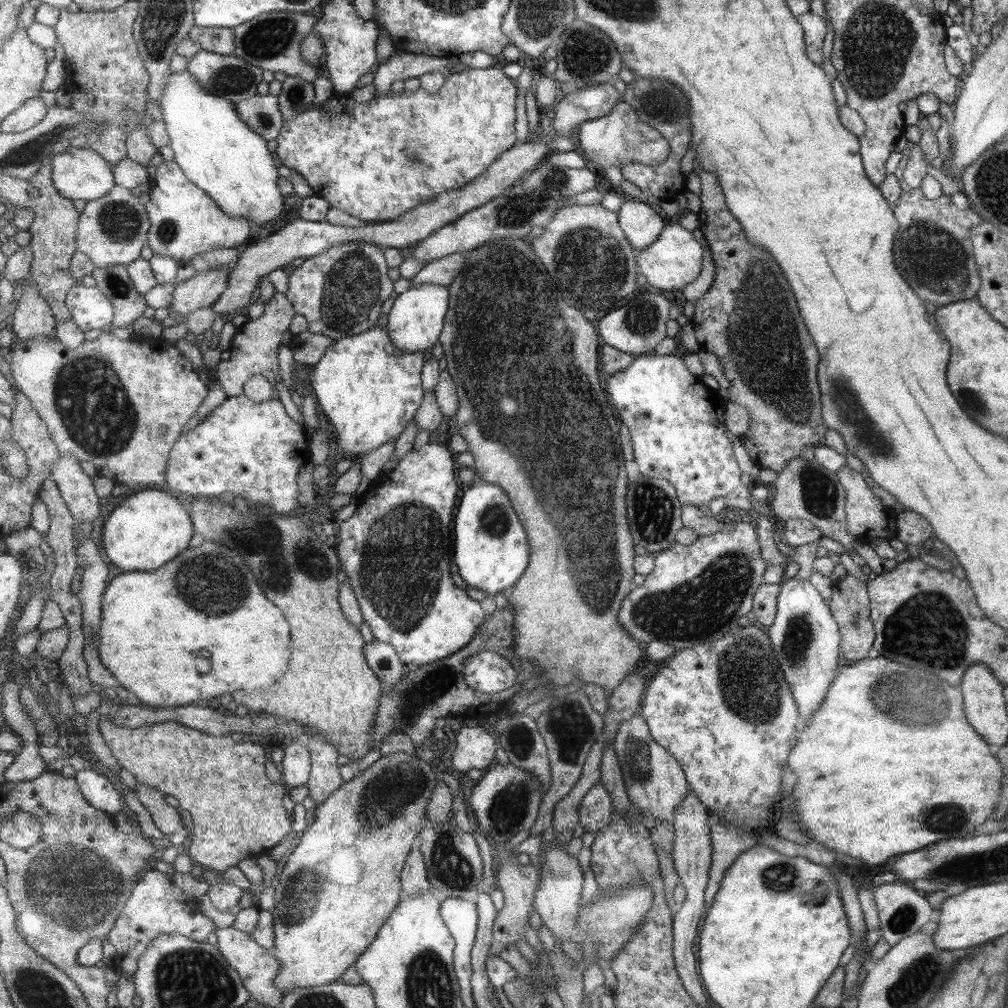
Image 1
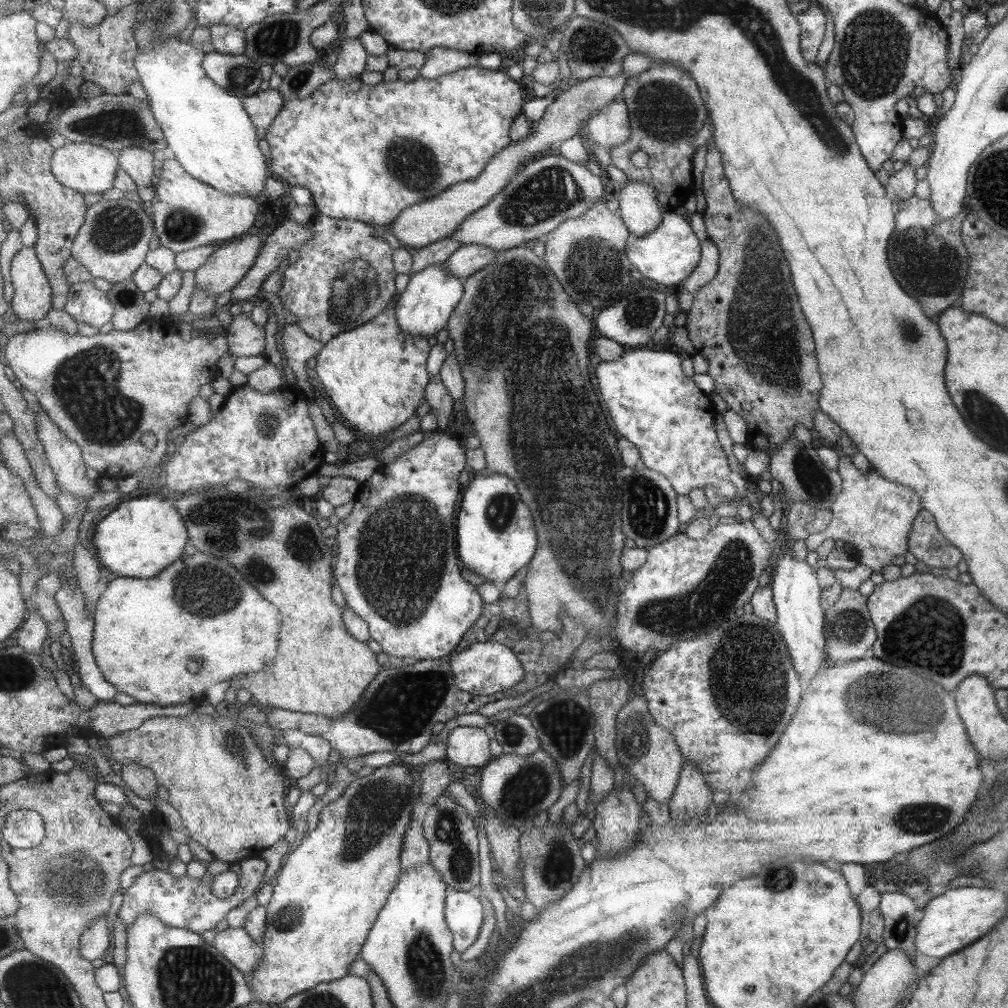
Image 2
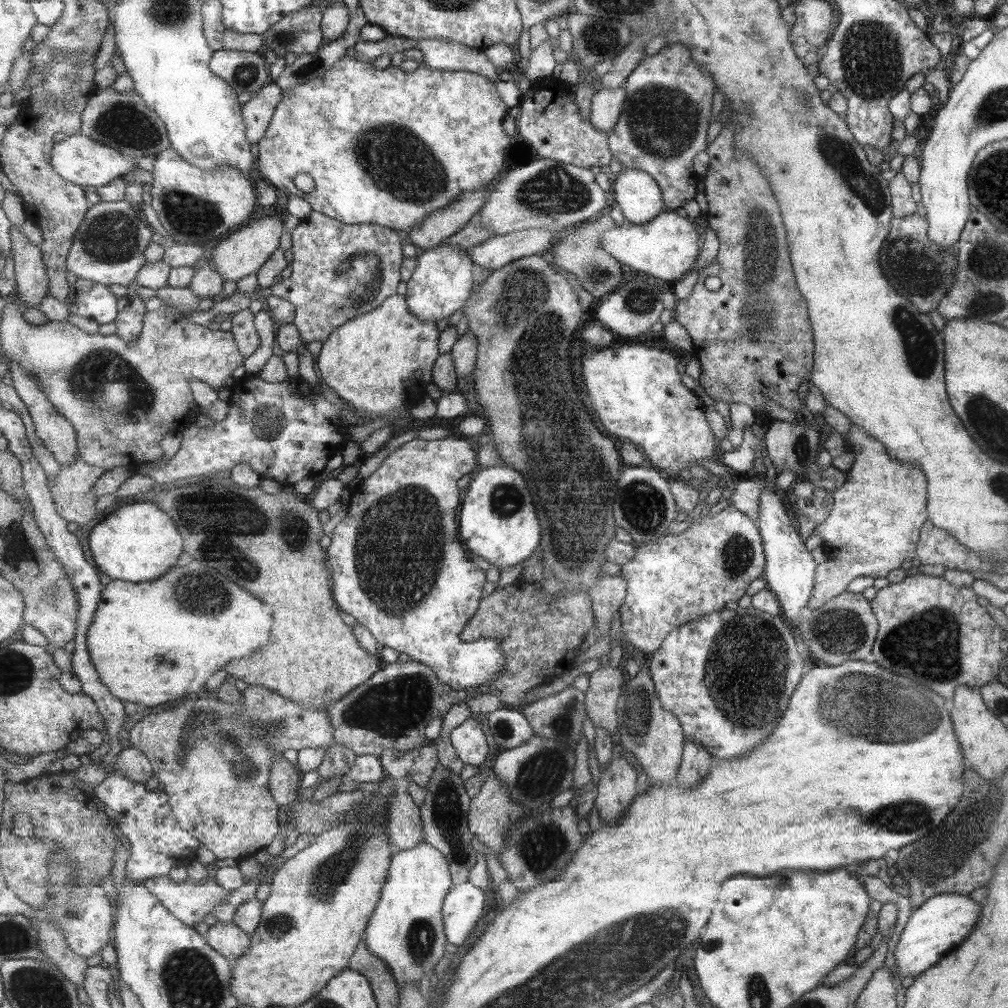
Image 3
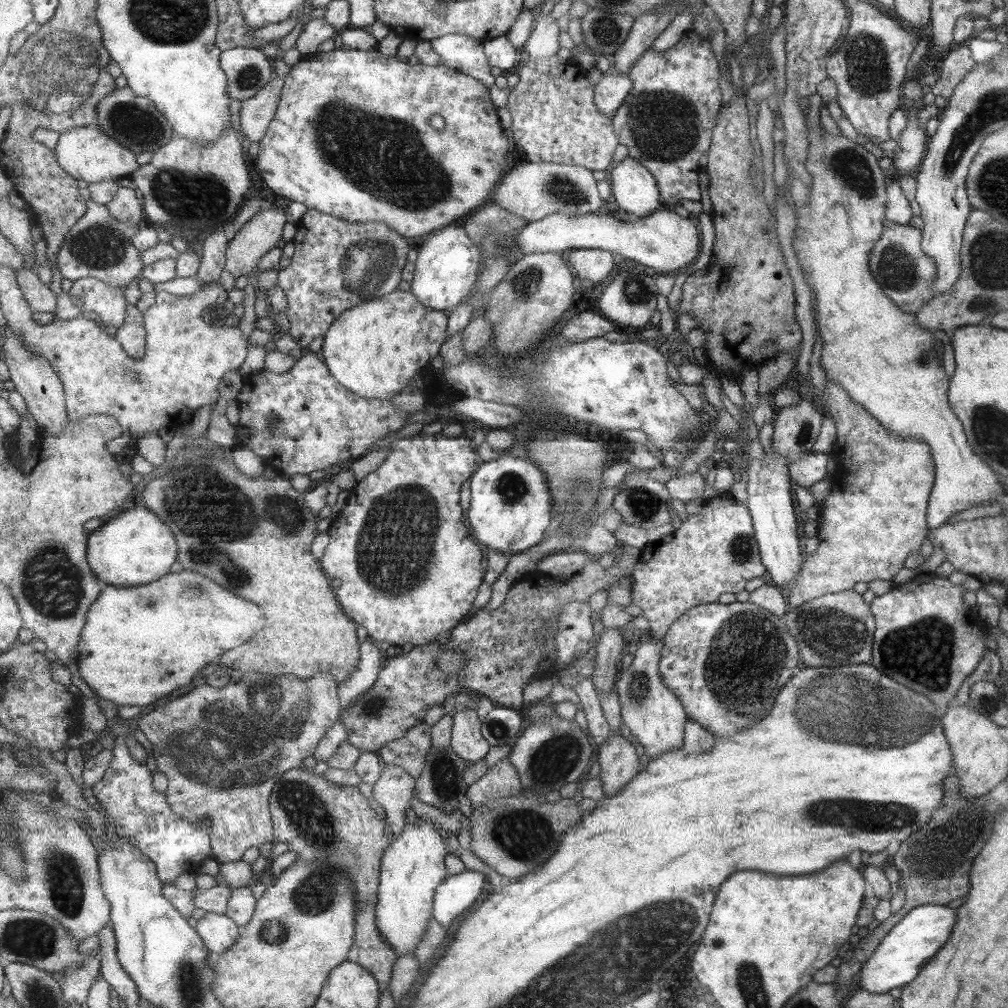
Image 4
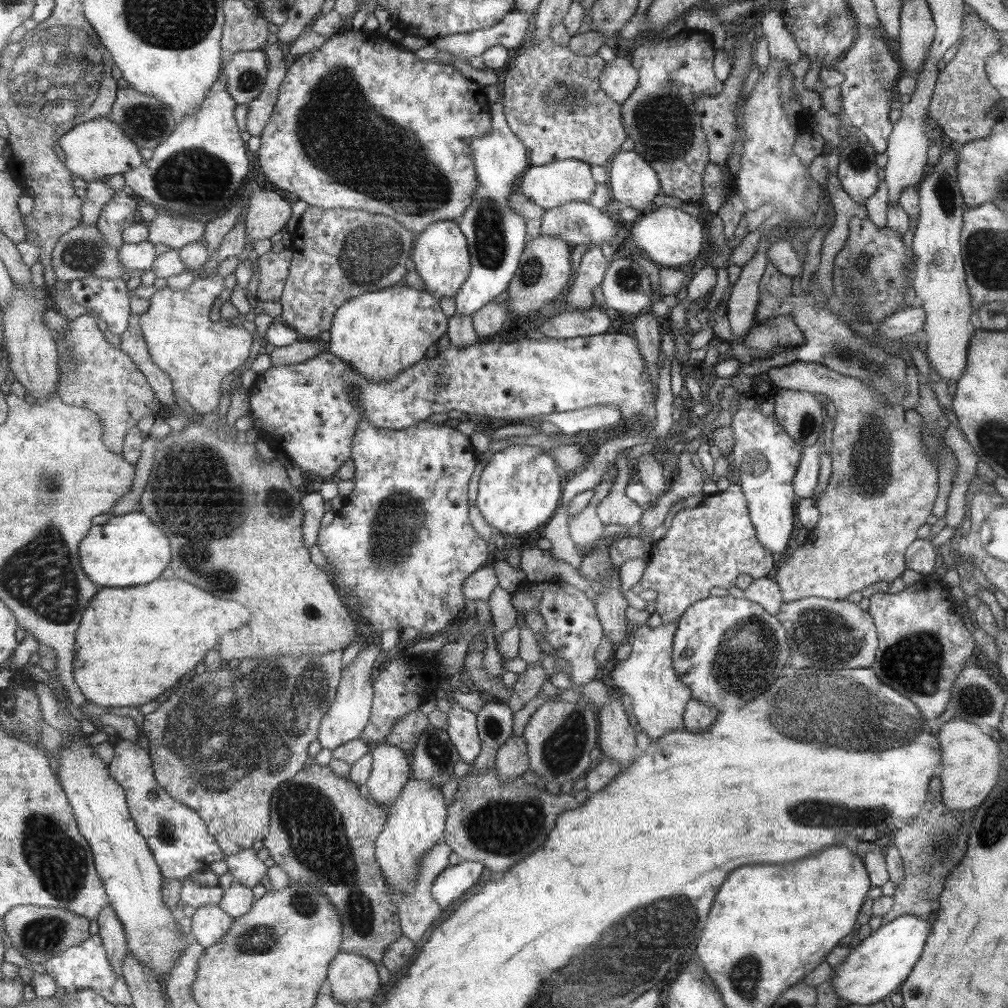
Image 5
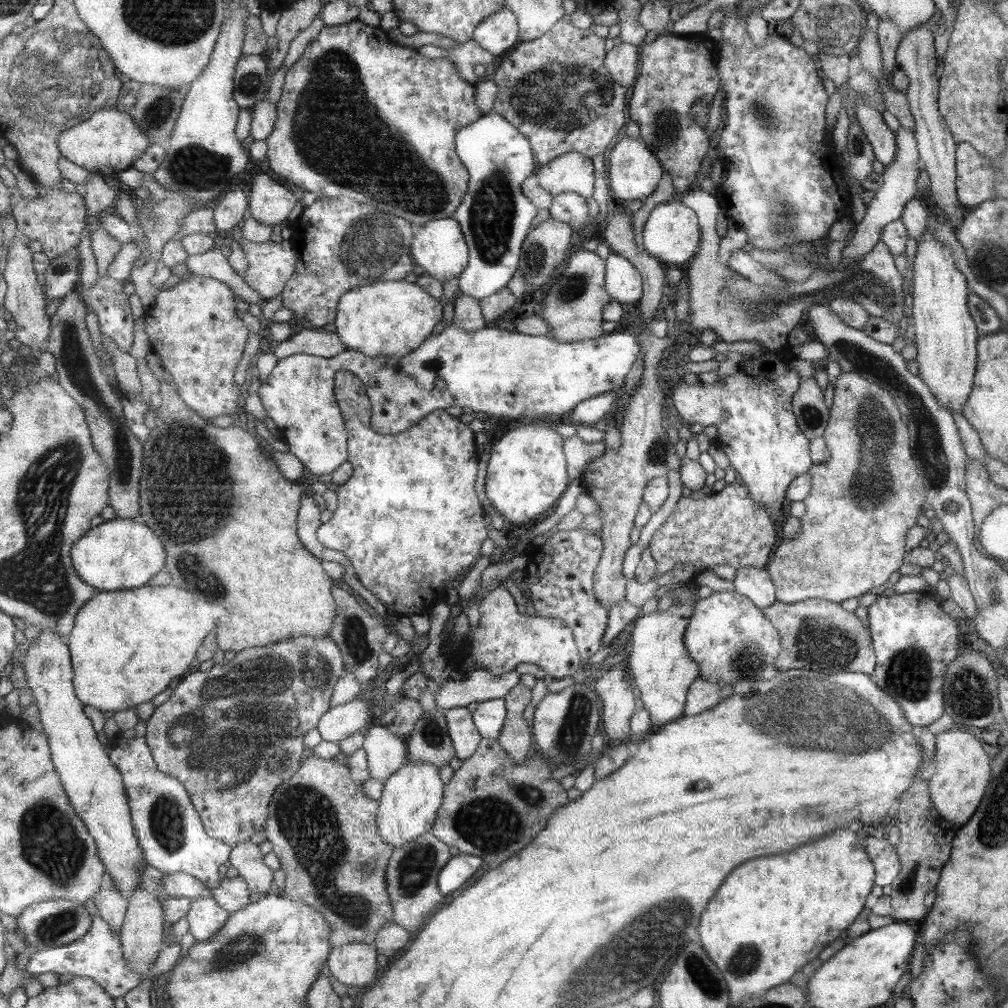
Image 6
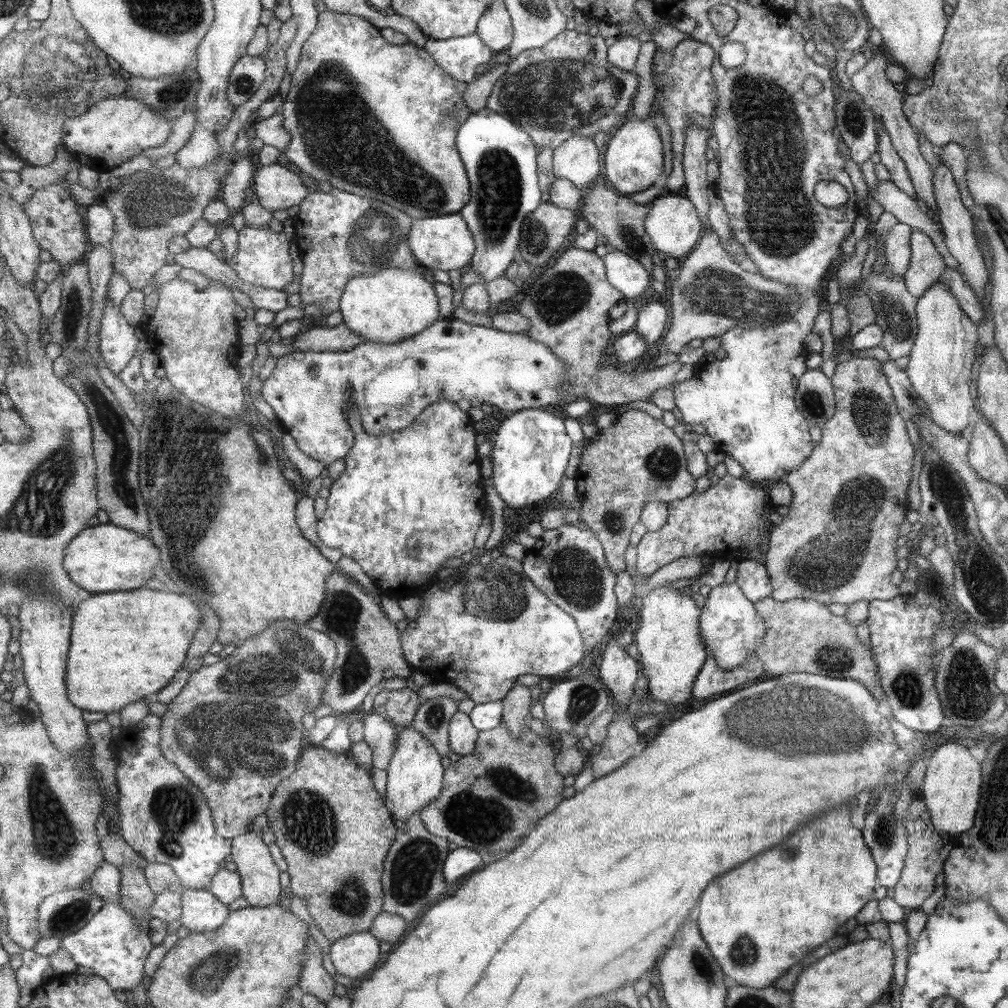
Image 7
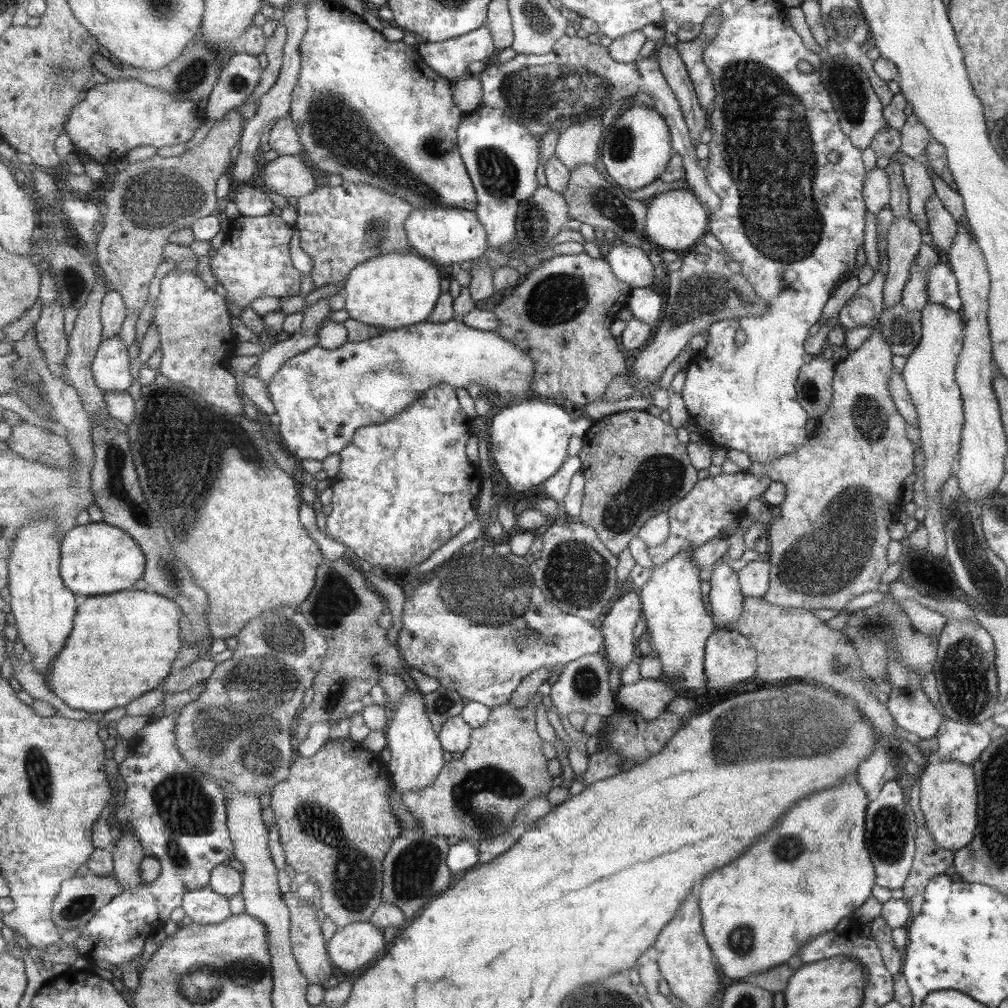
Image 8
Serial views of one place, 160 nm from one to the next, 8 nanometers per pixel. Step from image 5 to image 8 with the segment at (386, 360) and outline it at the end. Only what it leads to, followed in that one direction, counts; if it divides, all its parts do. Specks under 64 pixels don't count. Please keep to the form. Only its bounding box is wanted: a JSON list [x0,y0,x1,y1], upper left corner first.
[342,253,443,330]

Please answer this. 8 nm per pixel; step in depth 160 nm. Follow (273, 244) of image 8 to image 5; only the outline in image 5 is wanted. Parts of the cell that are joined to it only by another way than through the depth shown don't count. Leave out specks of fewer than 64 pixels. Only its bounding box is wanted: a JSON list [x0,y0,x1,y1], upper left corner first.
[257,247,293,302]

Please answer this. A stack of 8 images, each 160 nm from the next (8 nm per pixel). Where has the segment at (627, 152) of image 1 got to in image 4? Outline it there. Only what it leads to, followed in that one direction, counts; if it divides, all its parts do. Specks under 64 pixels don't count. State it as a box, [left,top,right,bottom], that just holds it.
[593,72,632,118]

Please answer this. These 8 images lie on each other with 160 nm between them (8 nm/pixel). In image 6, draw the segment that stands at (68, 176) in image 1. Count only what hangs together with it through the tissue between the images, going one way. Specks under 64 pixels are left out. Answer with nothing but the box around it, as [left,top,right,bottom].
[59,107,153,175]

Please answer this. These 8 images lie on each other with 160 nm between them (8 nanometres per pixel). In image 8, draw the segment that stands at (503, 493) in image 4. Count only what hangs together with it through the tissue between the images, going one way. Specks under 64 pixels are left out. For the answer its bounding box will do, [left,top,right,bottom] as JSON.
[490,401,594,492]

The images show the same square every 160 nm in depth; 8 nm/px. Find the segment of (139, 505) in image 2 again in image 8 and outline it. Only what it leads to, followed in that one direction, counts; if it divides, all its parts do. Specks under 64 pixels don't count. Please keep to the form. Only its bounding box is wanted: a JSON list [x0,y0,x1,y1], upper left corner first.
[61,520,148,597]

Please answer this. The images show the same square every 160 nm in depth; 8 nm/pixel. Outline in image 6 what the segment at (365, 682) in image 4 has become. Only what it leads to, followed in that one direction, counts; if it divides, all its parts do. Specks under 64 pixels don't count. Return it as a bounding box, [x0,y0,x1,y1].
[318,697,374,743]

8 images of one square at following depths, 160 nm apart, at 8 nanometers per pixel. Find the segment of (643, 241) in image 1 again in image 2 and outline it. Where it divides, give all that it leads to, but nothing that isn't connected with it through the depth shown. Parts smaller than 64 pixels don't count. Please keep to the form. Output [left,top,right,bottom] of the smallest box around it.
[618,181,661,238]

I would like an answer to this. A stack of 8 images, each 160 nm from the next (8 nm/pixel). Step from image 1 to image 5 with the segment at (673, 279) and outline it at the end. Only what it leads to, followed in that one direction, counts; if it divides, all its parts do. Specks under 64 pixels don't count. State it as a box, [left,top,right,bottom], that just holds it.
[540,202,703,269]

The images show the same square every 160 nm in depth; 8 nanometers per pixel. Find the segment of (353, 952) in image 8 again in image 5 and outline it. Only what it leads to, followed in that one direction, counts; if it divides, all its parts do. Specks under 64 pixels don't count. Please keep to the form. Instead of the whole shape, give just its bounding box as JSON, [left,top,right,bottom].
[329,952,381,1005]

